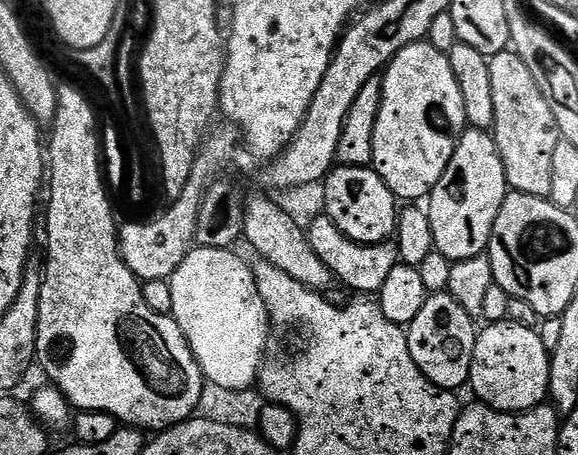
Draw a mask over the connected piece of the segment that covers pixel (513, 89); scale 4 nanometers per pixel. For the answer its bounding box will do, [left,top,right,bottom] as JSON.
[489,49,561,199]

